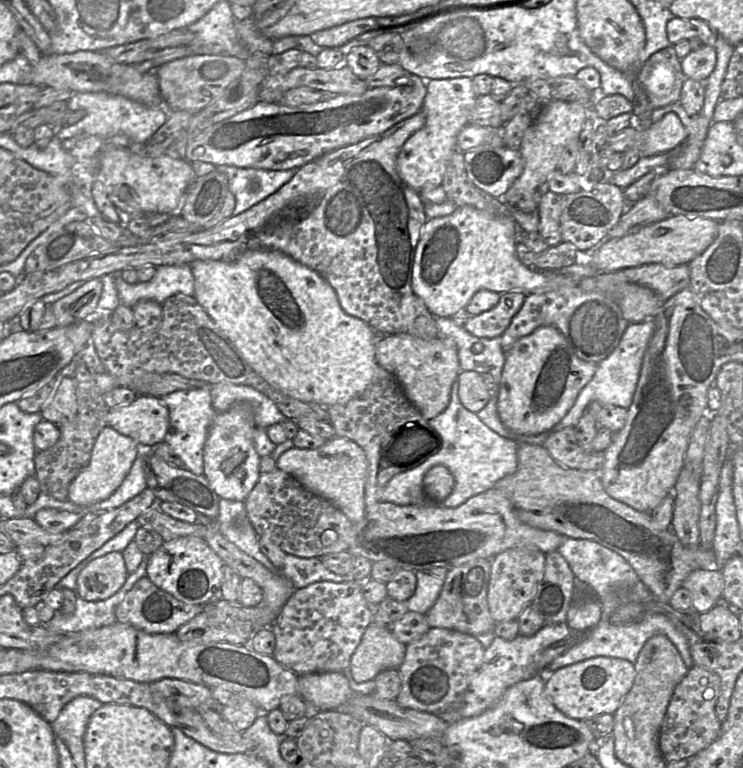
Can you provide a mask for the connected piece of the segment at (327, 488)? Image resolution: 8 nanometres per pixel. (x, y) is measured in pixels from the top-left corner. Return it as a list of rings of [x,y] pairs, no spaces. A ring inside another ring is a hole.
[[[334,436],[317,449],[293,447],[284,452],[276,463],[278,469],[293,476],[308,491],[336,506],[353,524],[364,520],[368,460],[364,450],[354,441]]]

